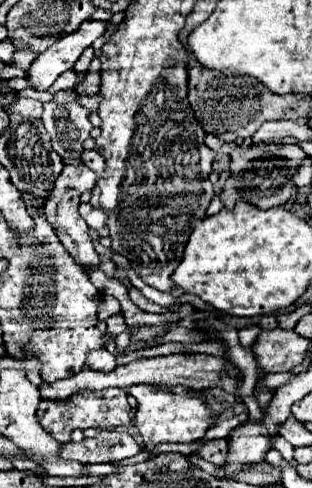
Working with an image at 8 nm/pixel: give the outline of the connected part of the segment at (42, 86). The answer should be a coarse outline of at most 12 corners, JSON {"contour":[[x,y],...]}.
{"contour":[[83,22],[75,34],[49,46],[27,70],[35,90],[73,68],[85,48],[107,30]]}

